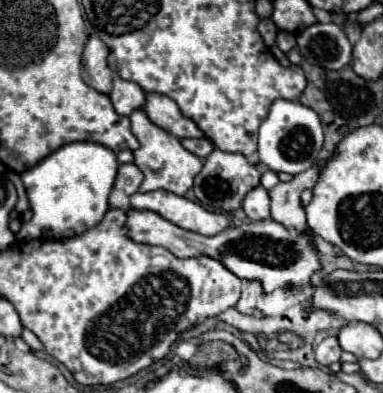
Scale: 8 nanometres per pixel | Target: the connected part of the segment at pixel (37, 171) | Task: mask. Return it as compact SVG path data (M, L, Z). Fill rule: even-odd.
M68 143L54 151L52 155L44 157L36 167L22 173L22 183L28 193L28 201L32 207L32 219L22 223L20 231L16 233L18 241L32 241L40 239L44 231L52 231L56 239L68 239L80 235L92 227L96 227L108 211L108 195L114 187L114 179L118 173L118 159L116 153L100 143Z

